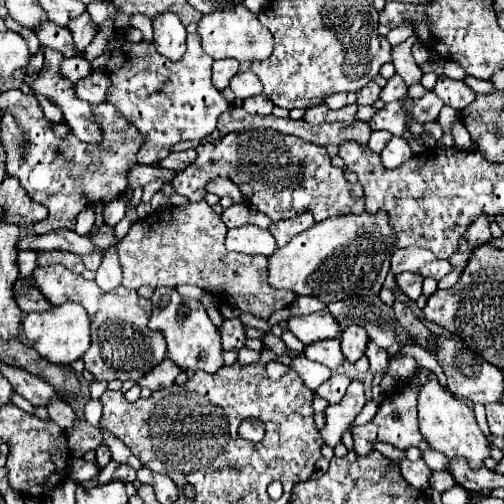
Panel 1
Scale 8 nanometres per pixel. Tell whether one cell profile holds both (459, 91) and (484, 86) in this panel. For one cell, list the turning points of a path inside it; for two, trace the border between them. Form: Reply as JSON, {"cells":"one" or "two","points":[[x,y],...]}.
{"cells":"two","points":[[465,81],[465,84],[467,84],[467,86],[469,86],[469,88],[471,88],[471,90],[474,90],[477,94]]}

